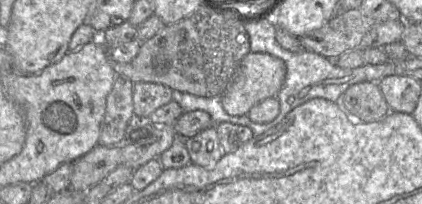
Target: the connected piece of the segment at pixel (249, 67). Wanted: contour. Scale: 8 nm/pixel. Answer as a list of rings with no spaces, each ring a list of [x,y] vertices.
[[[249,52],[241,60],[227,90],[221,97],[225,112],[232,116],[244,116],[261,101],[278,95],[286,76],[285,63],[268,53]]]

